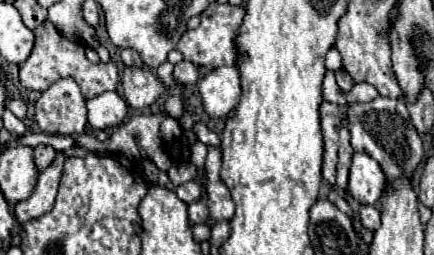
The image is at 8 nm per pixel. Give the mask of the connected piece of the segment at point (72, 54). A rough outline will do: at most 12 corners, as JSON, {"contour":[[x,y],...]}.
{"contour":[[52,22],[34,30],[20,84],[44,92],[74,78],[84,98],[118,88],[114,62],[92,64],[84,44]]}

